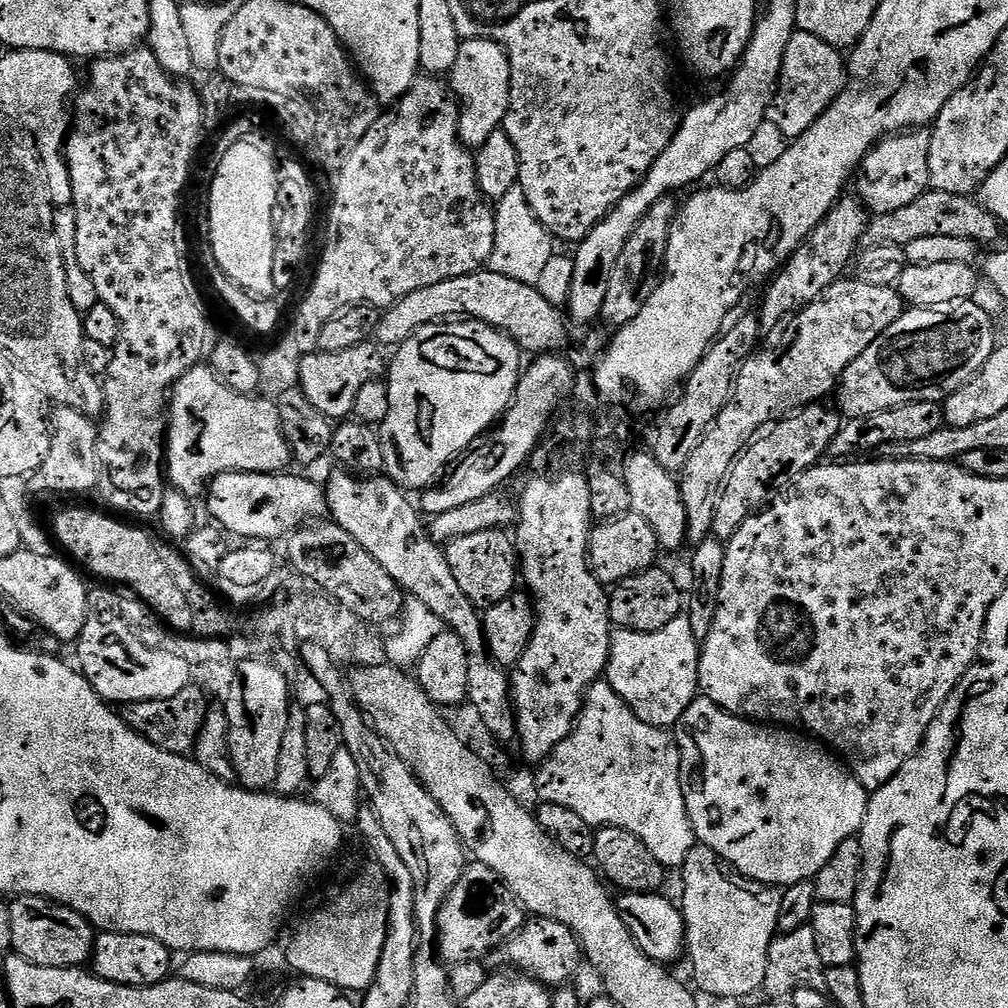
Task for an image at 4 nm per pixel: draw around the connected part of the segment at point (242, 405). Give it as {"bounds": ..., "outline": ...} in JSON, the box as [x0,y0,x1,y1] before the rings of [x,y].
{"bounds":[166,366,293,498],"outline":[[[197,366],[191,368],[186,374],[182,374],[182,378],[178,383],[172,385],[170,389],[170,403],[166,408],[166,476],[170,481],[171,487],[175,491],[181,492],[183,496],[189,498],[203,497],[212,479],[218,474],[226,474],[227,472],[270,472],[280,474],[285,471],[287,464],[293,463],[292,448],[286,442],[286,438],[280,429],[278,422],[278,414],[276,413],[275,403],[271,399],[263,400],[260,394],[252,395],[242,392],[236,392],[227,382],[225,382],[211,367]]]}

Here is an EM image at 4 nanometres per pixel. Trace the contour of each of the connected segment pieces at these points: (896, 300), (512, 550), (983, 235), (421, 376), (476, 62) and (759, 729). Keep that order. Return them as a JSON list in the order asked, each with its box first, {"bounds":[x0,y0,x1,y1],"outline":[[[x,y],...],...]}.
[{"bounds":[678,278,905,546],"outline":[[[841,278],[829,286],[810,306],[779,324],[761,343],[736,376],[736,385],[726,406],[718,414],[702,442],[698,442],[698,450],[690,454],[690,462],[686,462],[686,466],[678,474],[682,502],[686,506],[689,545],[695,546],[712,536],[714,510],[718,506],[720,492],[728,481],[734,462],[752,443],[757,433],[809,404],[823,401],[823,396],[831,397],[846,366],[850,366],[850,362],[854,362],[858,354],[865,352],[866,346],[870,346],[870,342],[874,342],[878,334],[885,332],[904,311],[905,302],[895,287],[866,286],[866,282],[855,278]]]},{"bounds":[446,528,518,610],"outline":[[[495,528],[482,530],[482,534],[458,538],[446,546],[446,555],[462,594],[466,594],[466,598],[470,598],[470,602],[475,604],[477,609],[487,610],[517,591],[518,553],[513,537],[507,531]]]},{"bounds":[860,190,1002,248],"outline":[[[929,190],[914,198],[914,202],[902,206],[902,210],[872,216],[860,239],[860,248],[873,248],[883,244],[906,245],[914,242],[914,238],[935,237],[966,238],[978,246],[984,246],[994,243],[999,238],[1000,231],[1002,231],[1000,221],[980,205],[979,199]]]},{"bounds":[379,318,522,490],"outline":[[[460,318],[455,322],[437,322],[422,326],[422,330],[418,330],[410,338],[406,338],[406,342],[399,344],[395,349],[394,355],[396,357],[393,360],[391,357],[390,367],[386,372],[389,410],[384,418],[382,427],[379,429],[380,441],[384,447],[384,472],[389,480],[394,481],[396,485],[399,485],[404,490],[410,490],[410,488],[423,490],[441,475],[440,467],[447,460],[453,459],[452,461],[455,461],[461,454],[467,453],[468,449],[507,413],[516,394],[516,383],[520,381],[522,375],[522,363],[520,364],[522,353],[517,344],[506,333],[500,332],[496,328],[491,328],[490,325],[484,324],[481,320]]]},{"bounds":[450,40,510,150],"outline":[[[464,40],[458,50],[458,62],[454,62],[450,73],[450,88],[460,109],[460,139],[469,149],[478,150],[483,144],[488,143],[495,132],[501,131],[509,114],[510,64],[504,47],[492,40]]]},{"bounds":[678,698,870,886],"outline":[[[698,698],[689,706],[678,728],[684,731],[678,743],[686,810],[697,841],[713,848],[748,879],[769,886],[812,880],[830,862],[834,850],[853,839],[864,825],[870,793],[823,743],[796,730],[735,716],[707,698]]]}]

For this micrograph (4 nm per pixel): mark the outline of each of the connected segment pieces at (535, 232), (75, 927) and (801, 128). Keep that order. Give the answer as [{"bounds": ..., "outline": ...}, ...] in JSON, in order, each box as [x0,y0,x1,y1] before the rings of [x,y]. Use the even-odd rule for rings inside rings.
[{"bounds":[486,186,554,285],"outline":[[[519,186],[506,190],[500,200],[495,201],[494,242],[492,253],[486,265],[487,271],[494,274],[506,274],[506,278],[514,278],[514,282],[526,282],[536,285],[545,265],[554,255],[554,237],[534,218],[534,210],[530,210],[530,202],[526,202],[526,194]]]},{"bounds":[8,896,98,968],"outline":[[[16,896],[13,901],[8,909],[15,955],[34,962],[34,966],[55,968],[84,968],[91,961],[98,932],[85,916],[44,896]]]},{"bounds":[770,31,846,138],"outline":[[[796,31],[790,38],[790,46],[786,46],[780,76],[776,79],[770,109],[771,123],[776,123],[777,130],[787,138],[806,134],[836,100],[845,83],[846,60],[841,49],[822,42],[822,38],[814,38],[814,34]]]}]

